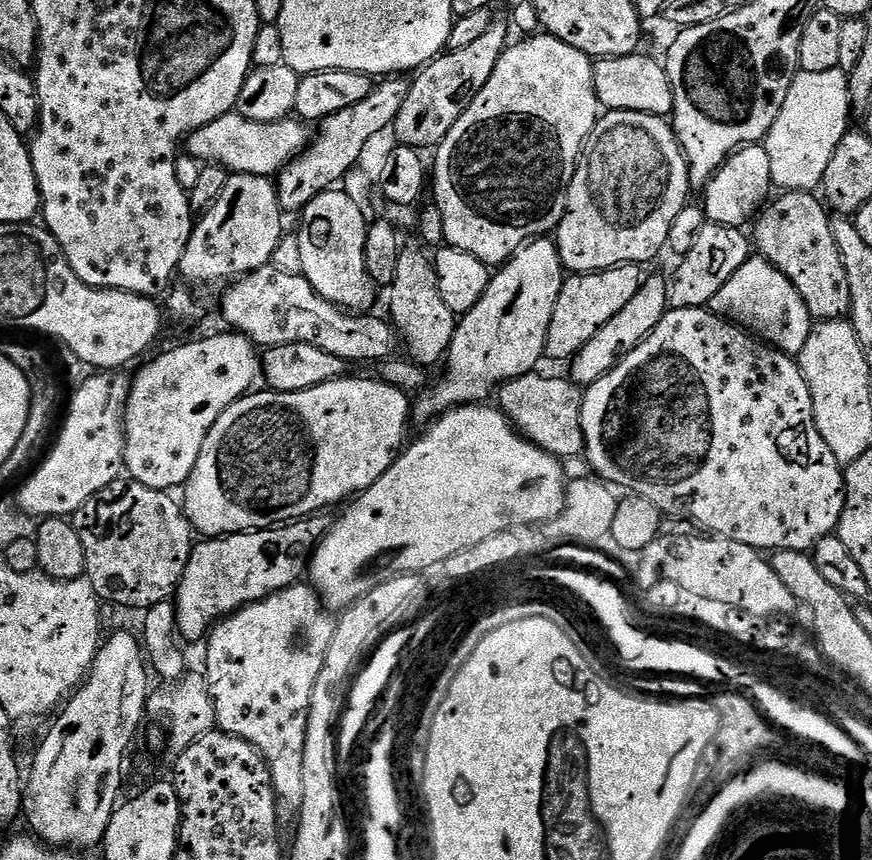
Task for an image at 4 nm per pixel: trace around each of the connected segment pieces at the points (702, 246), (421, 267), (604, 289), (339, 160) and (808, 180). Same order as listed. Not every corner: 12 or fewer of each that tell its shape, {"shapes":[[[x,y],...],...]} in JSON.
{"shapes":[[[705,223],[668,306],[707,308],[750,258],[741,229]],[[405,247],[391,323],[419,365],[445,359],[458,323],[436,266]],[[641,265],[567,277],[544,355],[571,361],[638,294]],[[381,79],[319,125],[278,174],[281,209],[299,213],[357,167],[395,124],[412,80]],[[799,71],[768,131],[779,191],[815,191],[852,118],[848,73]]]}

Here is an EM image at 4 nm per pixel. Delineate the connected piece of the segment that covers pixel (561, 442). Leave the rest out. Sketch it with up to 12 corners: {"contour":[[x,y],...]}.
{"contour":[[531,372],[504,381],[497,407],[559,460],[584,453],[583,391]]}

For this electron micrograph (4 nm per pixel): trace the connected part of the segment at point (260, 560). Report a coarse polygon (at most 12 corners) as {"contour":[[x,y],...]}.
{"contour":[[313,514],[201,539],[174,597],[181,641],[307,573]]}

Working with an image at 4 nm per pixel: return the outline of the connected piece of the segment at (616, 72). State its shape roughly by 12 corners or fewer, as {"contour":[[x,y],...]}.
{"contour":[[606,56],[592,65],[603,109],[667,117],[663,63]]}

